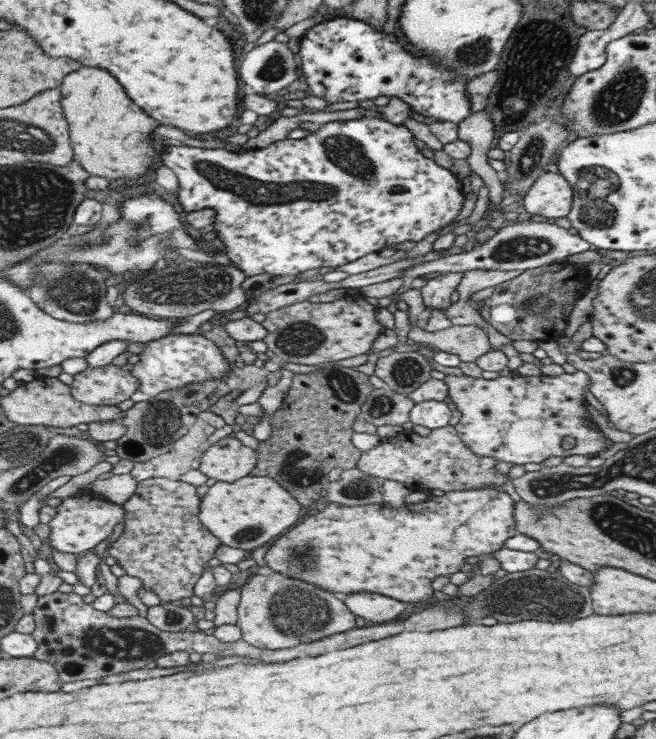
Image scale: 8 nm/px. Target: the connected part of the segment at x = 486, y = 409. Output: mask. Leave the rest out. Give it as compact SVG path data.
M577 371L574 373L563 373L559 376L499 376L492 380L486 380L484 378L474 378L471 376L463 375L446 375L443 381L448 385L448 397L450 402L456 406L456 408L462 413L460 421L455 425L456 431L460 435L460 440L464 442L464 445L472 449L473 453L480 456L492 457L497 461L511 462L512 464L524 465L524 464L540 464L552 456L560 456L560 458L566 458L566 456L572 456L572 454L580 454L580 456L596 457L598 452L604 452L608 450L608 437L600 431L596 422L592 420L592 414L586 409L586 388L590 386L590 377L584 371Z

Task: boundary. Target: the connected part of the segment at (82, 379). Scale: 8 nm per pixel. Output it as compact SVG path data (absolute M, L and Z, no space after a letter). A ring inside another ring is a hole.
M112 363L102 367L87 367L73 376L73 398L86 405L114 406L131 398L142 388L142 377L120 369Z

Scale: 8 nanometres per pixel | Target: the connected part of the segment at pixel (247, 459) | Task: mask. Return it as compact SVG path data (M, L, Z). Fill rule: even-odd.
M224 437L201 455L200 472L217 481L234 482L251 474L257 454L236 437Z

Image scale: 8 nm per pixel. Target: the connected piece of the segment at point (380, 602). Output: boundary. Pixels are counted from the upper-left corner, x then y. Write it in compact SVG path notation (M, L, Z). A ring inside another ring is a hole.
M370 592L350 594L343 603L352 614L364 618L368 624L382 624L396 620L406 610L406 603L394 600L390 596Z

